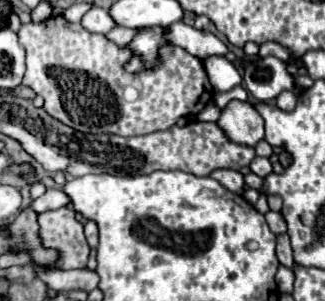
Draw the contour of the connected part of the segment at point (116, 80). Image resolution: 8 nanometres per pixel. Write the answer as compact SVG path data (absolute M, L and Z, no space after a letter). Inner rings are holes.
M65 16L23 24L17 36L27 50L23 84L45 100L47 114L85 134L139 136L167 130L179 118L199 114L213 96L203 62L181 46L171 46L167 58L155 70L127 74L123 70L127 46L119 46L103 34L93 34L81 22L73 24Z

